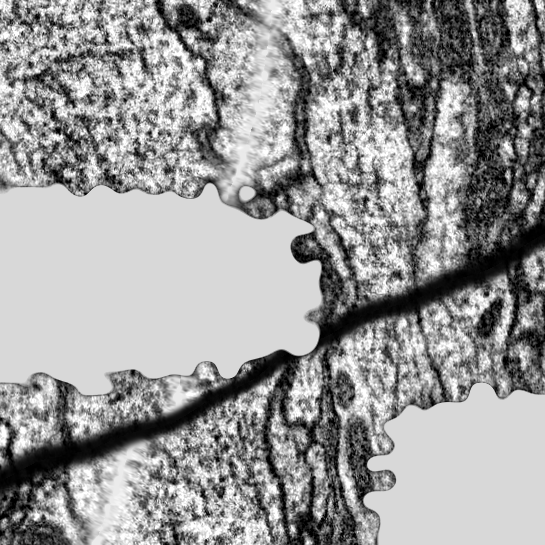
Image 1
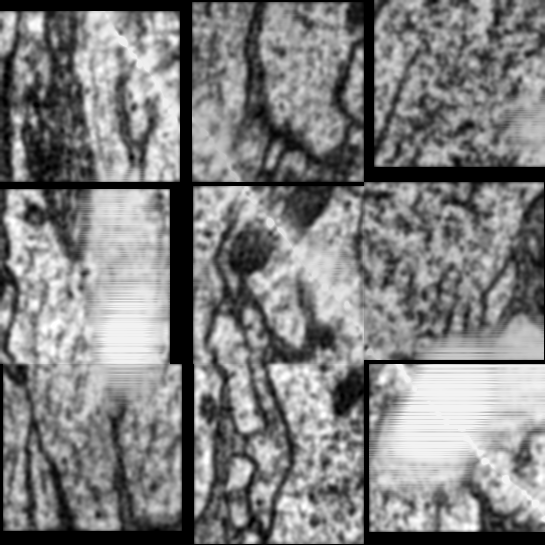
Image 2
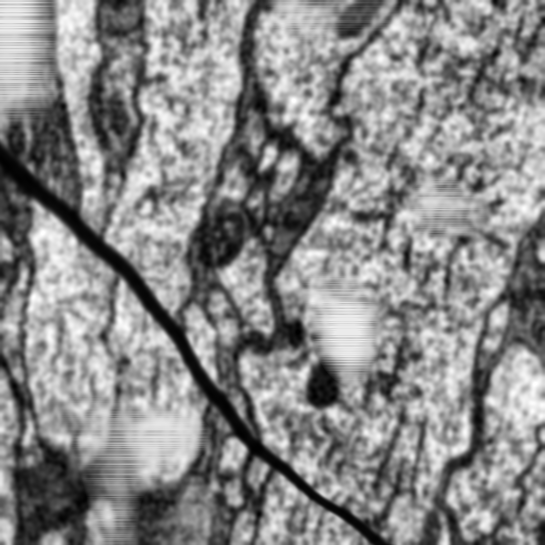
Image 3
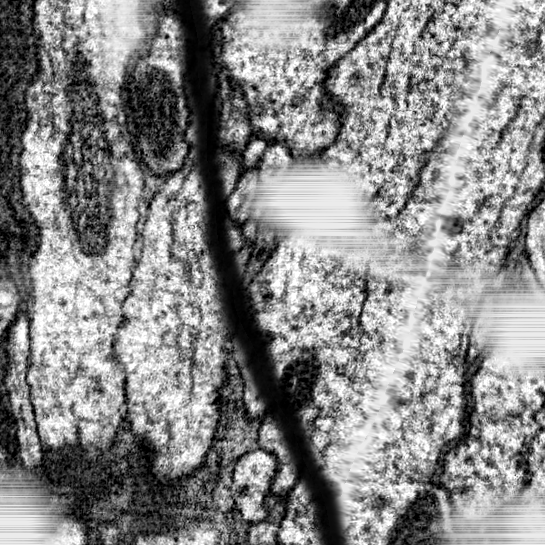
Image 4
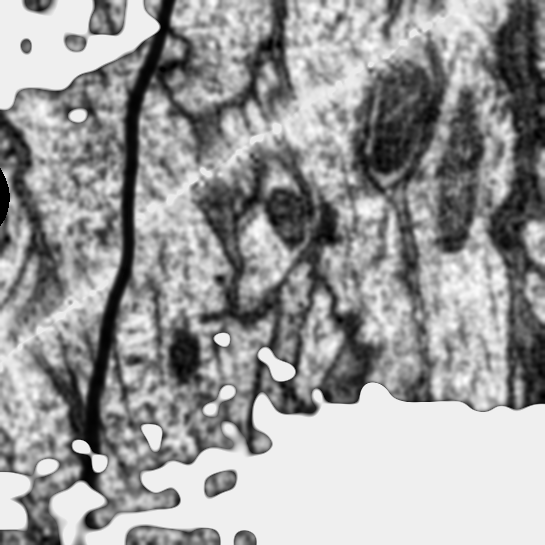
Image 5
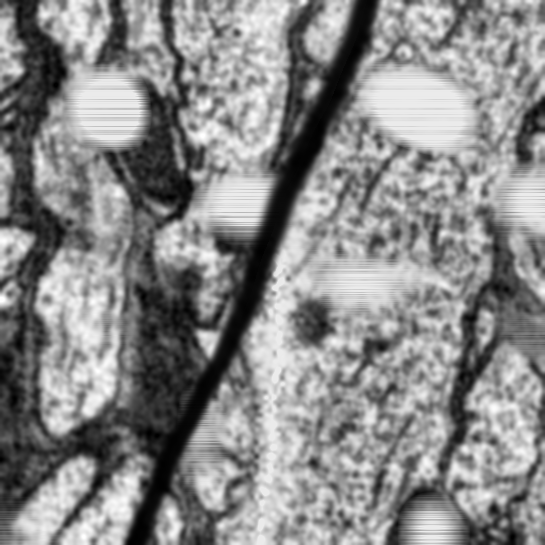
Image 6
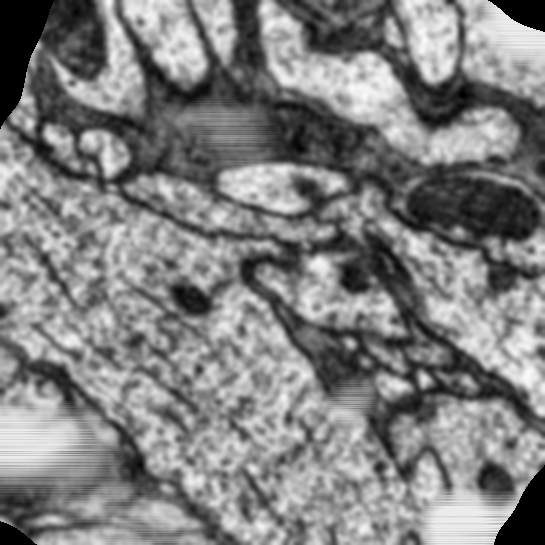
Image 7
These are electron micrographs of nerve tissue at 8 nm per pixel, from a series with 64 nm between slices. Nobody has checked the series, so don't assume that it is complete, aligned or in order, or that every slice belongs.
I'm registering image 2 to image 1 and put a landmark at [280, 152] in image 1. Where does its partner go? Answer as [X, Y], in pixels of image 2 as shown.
[268, 120]

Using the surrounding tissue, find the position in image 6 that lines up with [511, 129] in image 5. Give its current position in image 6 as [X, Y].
[30, 143]

